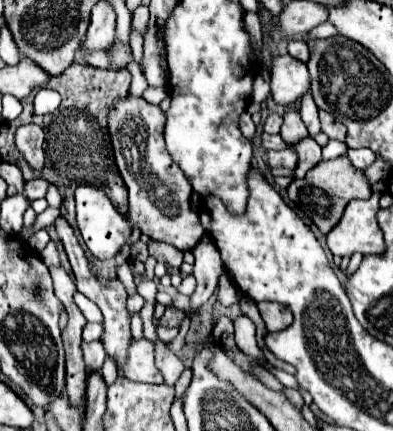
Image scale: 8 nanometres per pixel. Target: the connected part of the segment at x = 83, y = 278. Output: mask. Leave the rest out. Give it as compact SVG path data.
M59 216L57 222L55 222L55 226L57 226L59 238L61 238L63 246L65 246L65 252L67 252L67 256L69 256L69 260L71 260L71 266L73 266L73 272L75 272L77 290L79 290L81 294L85 294L91 302L95 302L95 304L101 308L101 312L103 312L103 328L105 328L105 332L103 332L101 342L103 342L103 346L105 346L105 352L115 360L117 368L121 370L121 366L127 362L127 348L129 348L129 344L131 344L129 312L127 312L127 306L125 306L125 300L127 300L125 286L123 286L119 280L109 280L107 284L101 284L101 282L97 280L97 274L89 268L89 262L87 262L87 258L85 258L85 252L83 252L81 244L77 242L77 236L75 236L73 228L67 224L67 220L65 220L63 216Z

